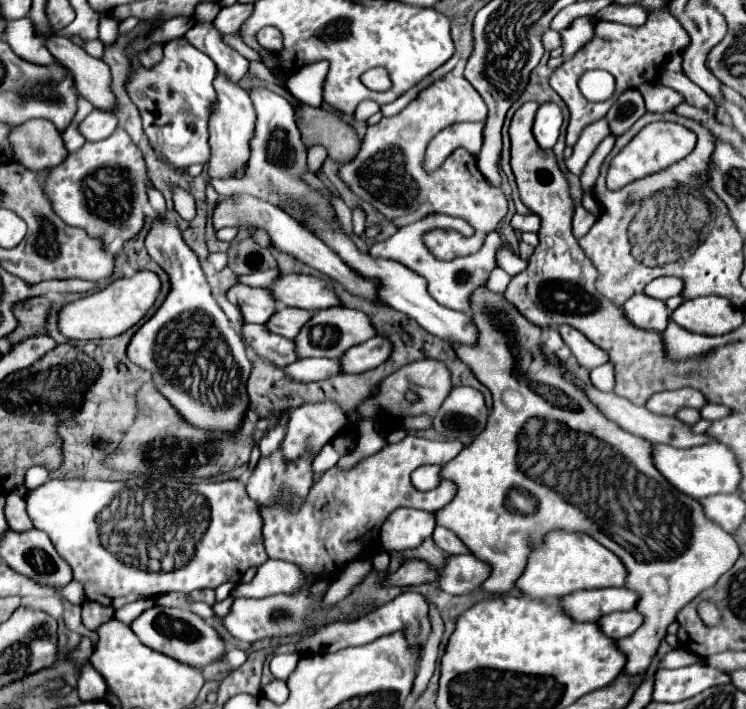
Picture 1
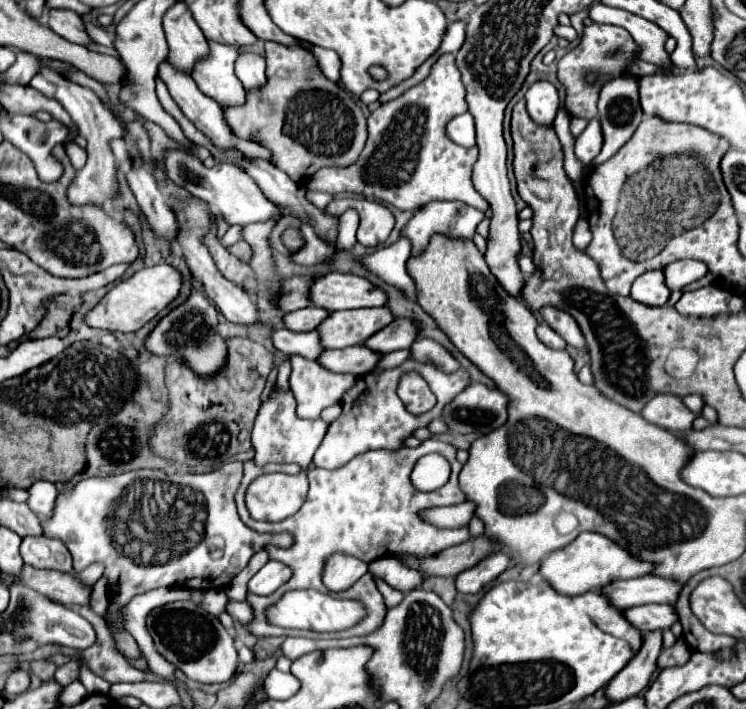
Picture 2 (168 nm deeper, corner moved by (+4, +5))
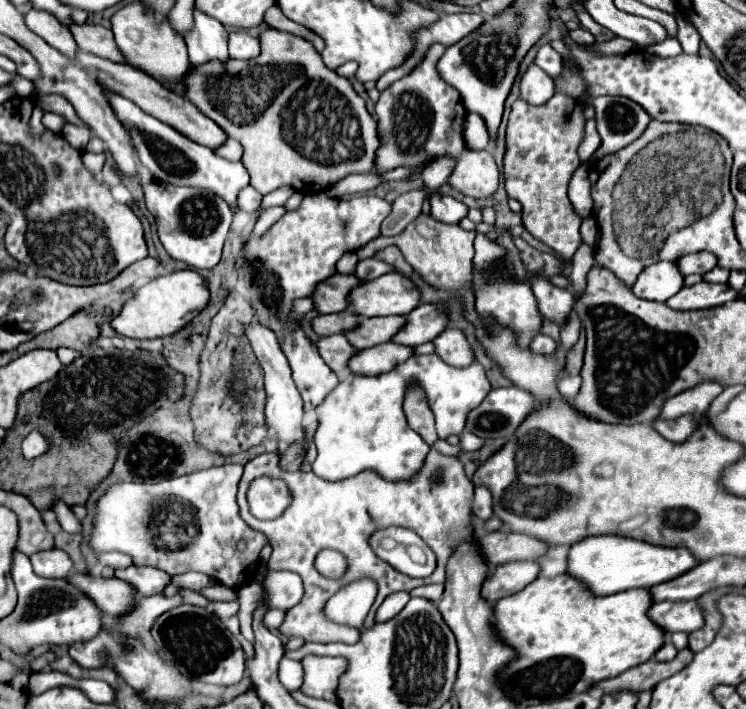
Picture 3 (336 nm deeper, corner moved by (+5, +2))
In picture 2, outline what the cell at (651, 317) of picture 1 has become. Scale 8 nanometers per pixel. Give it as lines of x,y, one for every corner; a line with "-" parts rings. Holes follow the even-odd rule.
658,269
658,271
640,275
632,285
630,297
644,305
652,305
652,307
666,305
670,297
670,289
664,285
664,271

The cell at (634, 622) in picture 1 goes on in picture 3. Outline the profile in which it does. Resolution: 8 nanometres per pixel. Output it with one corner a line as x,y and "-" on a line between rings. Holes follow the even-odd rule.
659,602
653,604
647,616
667,634
673,632
693,632
703,626
703,616
697,602

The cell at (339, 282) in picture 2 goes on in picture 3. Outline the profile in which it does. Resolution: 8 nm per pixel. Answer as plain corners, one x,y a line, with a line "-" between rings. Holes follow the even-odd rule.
389,272
355,286
347,310
357,316
407,316
415,306
419,306
419,290
407,278

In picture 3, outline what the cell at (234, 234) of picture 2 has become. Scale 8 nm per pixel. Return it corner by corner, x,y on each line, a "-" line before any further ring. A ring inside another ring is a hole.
275,206
275,208
267,208
267,210
263,210
261,214
259,214
259,218
257,218
257,222
255,222
255,226
253,226
253,234
255,236
261,236
261,234
265,234
281,216
285,214
285,208
281,208
281,206

